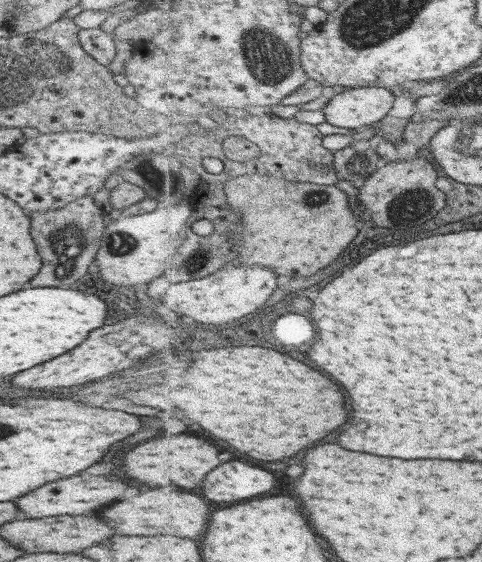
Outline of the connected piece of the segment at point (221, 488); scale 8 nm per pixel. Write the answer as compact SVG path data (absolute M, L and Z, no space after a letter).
M227 462L209 474L203 494L215 502L237 502L271 492L277 486L275 474L249 466L247 462Z

